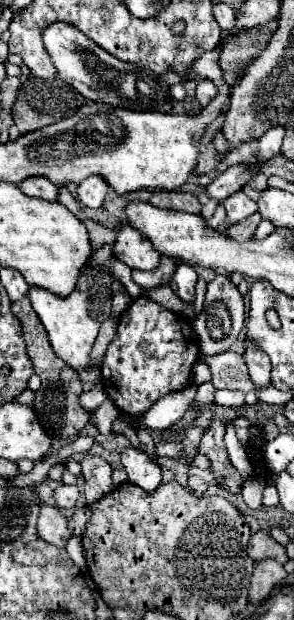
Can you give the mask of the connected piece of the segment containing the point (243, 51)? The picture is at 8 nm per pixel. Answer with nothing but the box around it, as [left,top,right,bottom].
[220,24,272,86]

